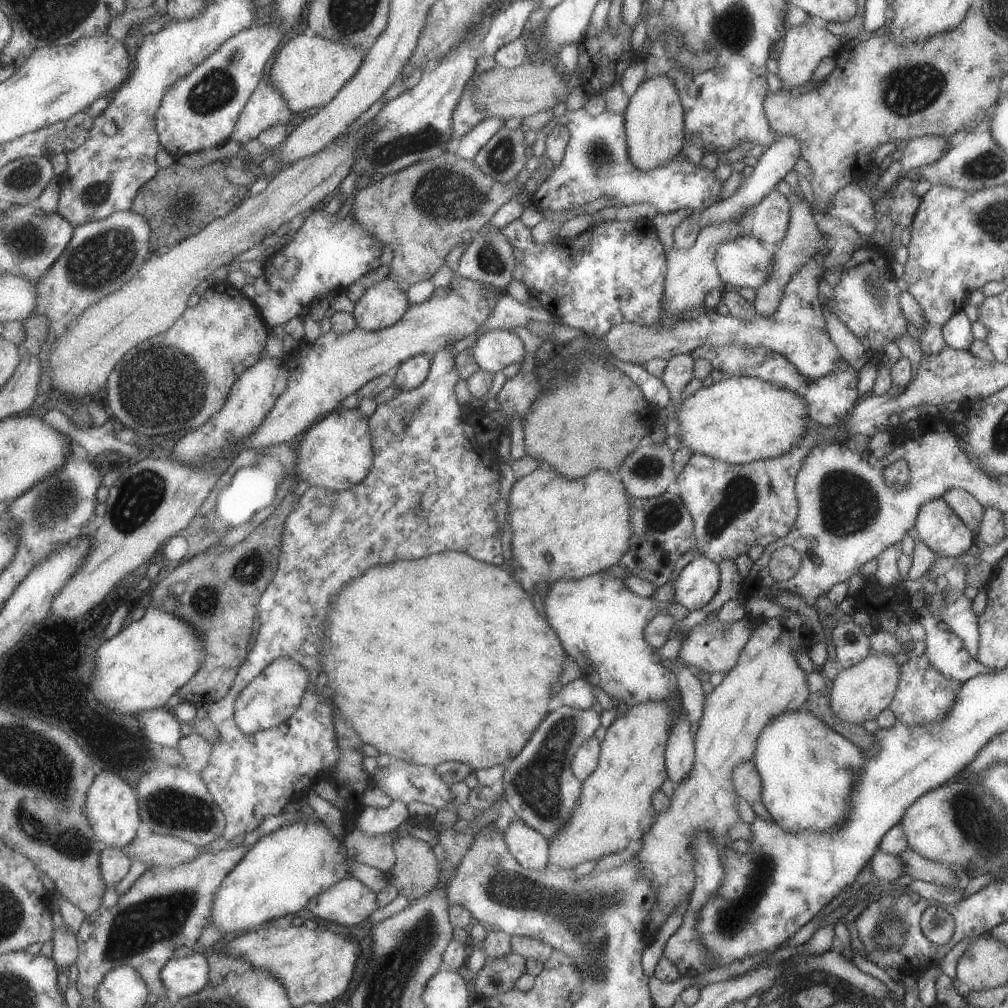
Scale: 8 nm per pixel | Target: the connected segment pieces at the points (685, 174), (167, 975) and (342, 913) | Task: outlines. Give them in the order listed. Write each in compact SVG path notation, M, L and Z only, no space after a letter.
M585 107L568 111L564 116L555 117L542 131L533 134L534 137L540 138L536 146L547 147L551 133L559 125L567 125L572 130L572 143L564 163L553 168L550 178L543 183L534 198L534 205L540 211L572 211L603 196L612 199L618 208L648 203L656 208L658 213L674 213L683 209L698 212L722 200L721 189L725 182L718 180L715 170L708 170L700 163L695 164L682 152L672 161L648 171L633 165L628 150L624 113L606 109L605 112L593 116Z
M197 949L193 956L176 958L164 968L163 983L181 997L188 997L211 986L209 952Z
M355 876L342 880L331 890L316 896L307 909L320 919L336 922L347 927L358 926L358 924L364 924L366 920L372 918L372 914L381 907L379 899L380 896L370 886L367 886Z

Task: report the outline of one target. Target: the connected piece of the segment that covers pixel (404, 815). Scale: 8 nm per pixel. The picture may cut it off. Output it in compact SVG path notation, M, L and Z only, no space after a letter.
M398 800L389 808L368 807L359 817L354 829L359 829L369 836L381 836L395 833L410 818L408 804Z

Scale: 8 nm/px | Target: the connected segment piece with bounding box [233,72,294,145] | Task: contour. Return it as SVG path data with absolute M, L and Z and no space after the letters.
M268 72L242 112L233 140L244 145L256 140L262 132L266 132L275 124L290 124L294 120L294 112L288 102Z

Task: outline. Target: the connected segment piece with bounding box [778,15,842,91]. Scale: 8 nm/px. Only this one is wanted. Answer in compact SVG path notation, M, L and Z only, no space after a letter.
M808 15L808 18L802 24L796 24L787 28L784 40L784 49L778 58L779 70L778 75L783 81L783 86L786 90L791 90L794 86L806 85L810 82L812 75L818 67L820 61L826 57L833 57L841 48L842 43L835 38L824 24L820 21L815 21L815 18Z

